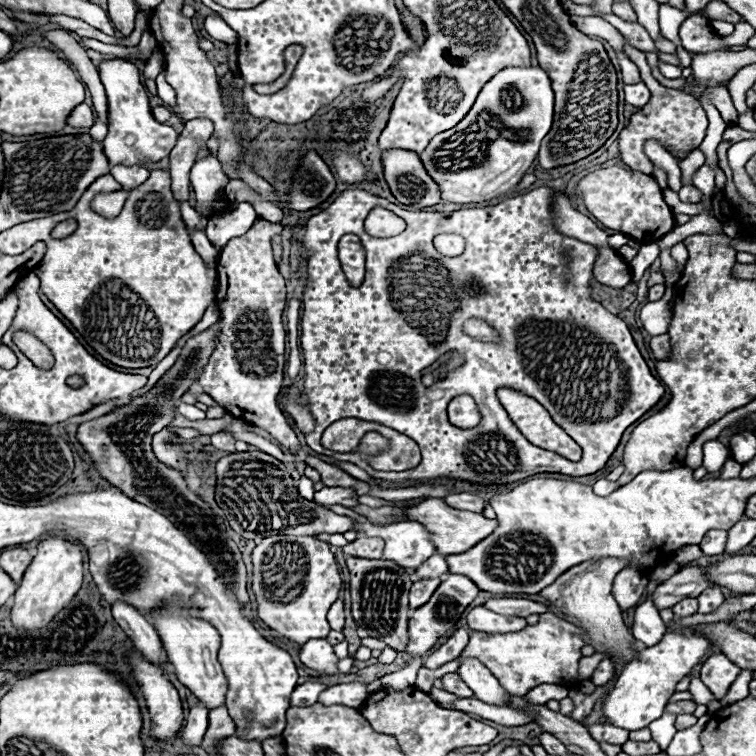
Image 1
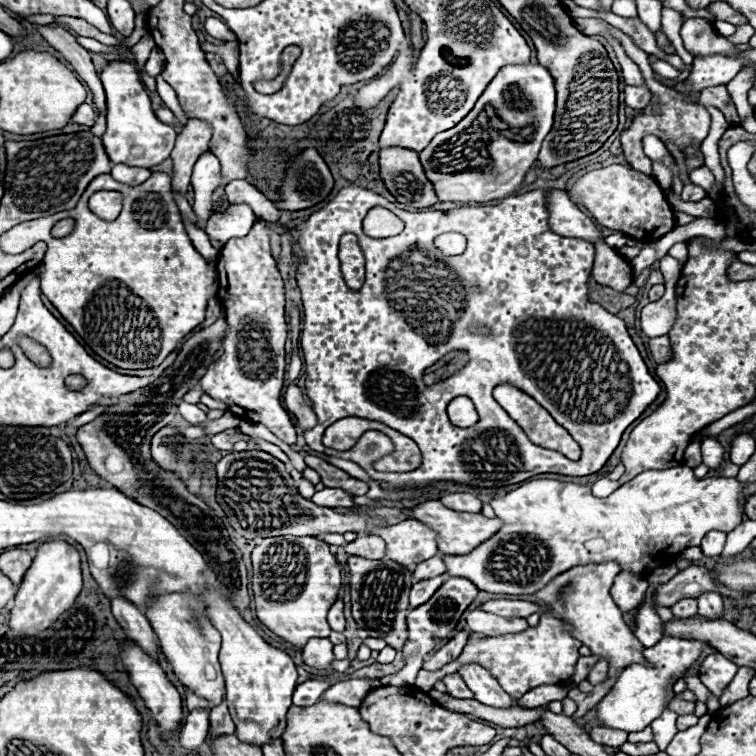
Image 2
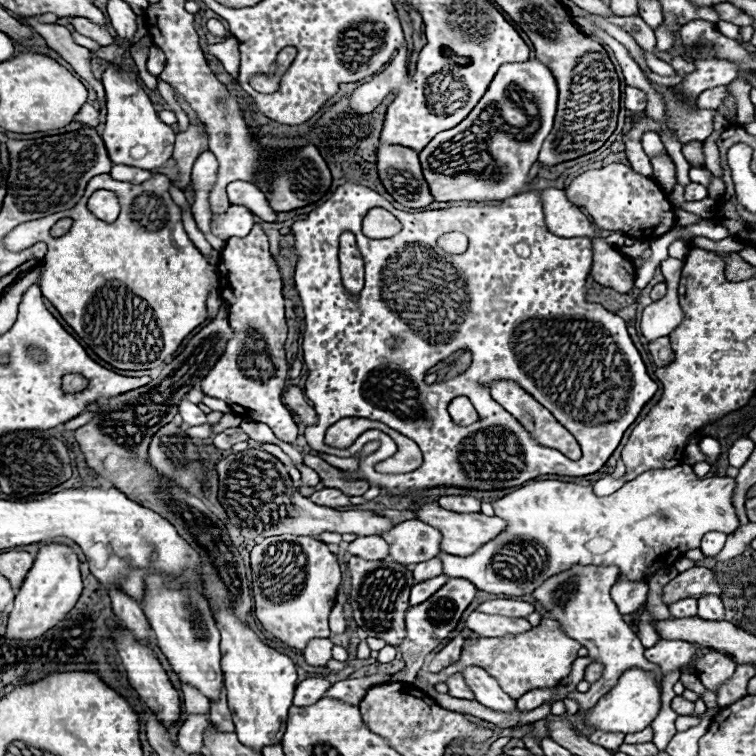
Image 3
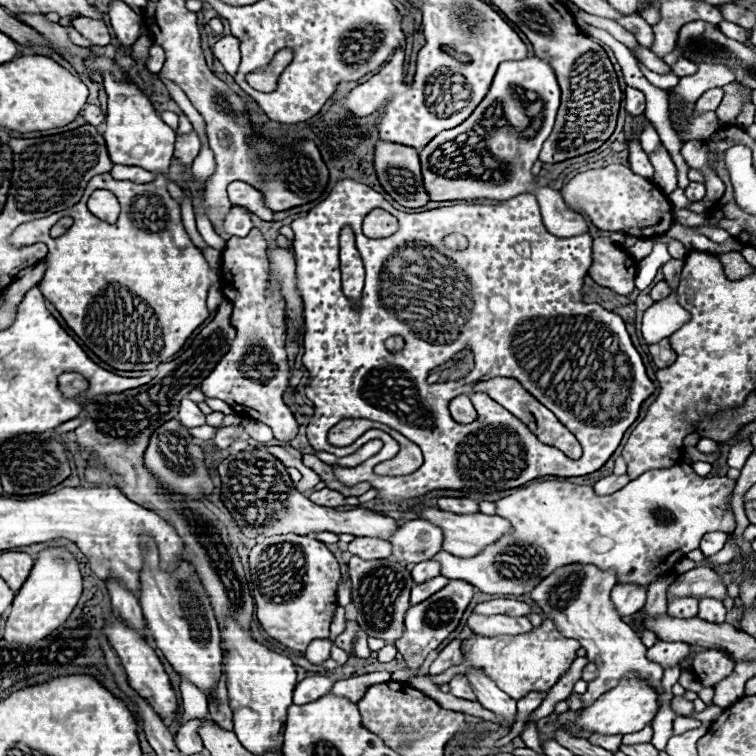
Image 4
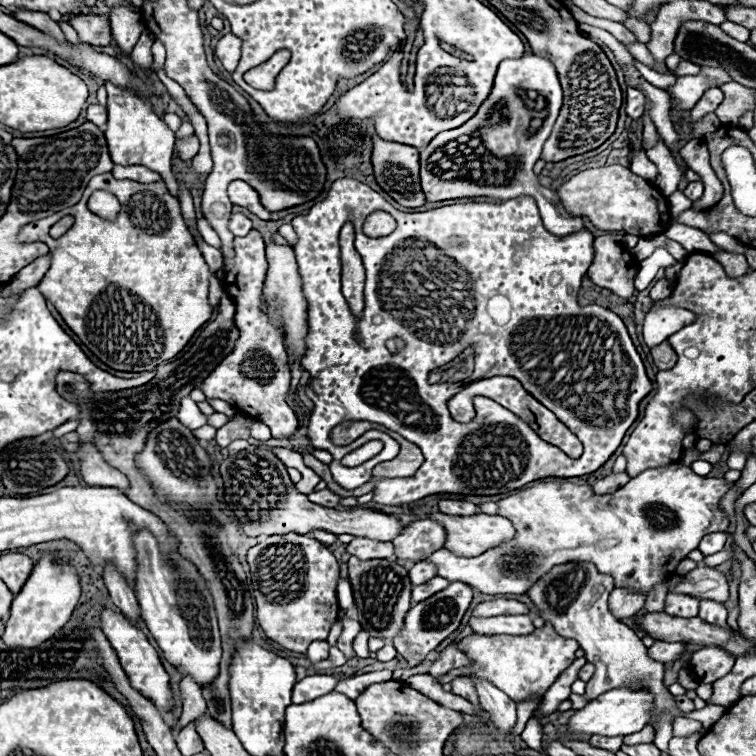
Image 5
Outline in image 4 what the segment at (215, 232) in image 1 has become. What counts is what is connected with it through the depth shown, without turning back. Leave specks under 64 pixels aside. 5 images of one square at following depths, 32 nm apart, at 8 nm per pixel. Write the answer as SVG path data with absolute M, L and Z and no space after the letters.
M234 206L232 210L230 210L230 214L226 216L226 222L224 222L224 230L228 232L228 234L232 234L232 236L246 236L250 230L252 230L252 220L250 220L250 216L242 210L242 208L238 208L238 206Z

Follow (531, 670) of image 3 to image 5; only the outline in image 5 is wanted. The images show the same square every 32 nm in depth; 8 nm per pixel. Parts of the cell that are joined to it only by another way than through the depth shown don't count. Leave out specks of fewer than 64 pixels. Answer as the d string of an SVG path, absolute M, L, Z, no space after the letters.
M550 624L544 628L536 628L528 636L482 636L472 634L458 642L458 650L464 652L474 660L474 666L470 668L458 668L458 676L478 676L484 680L490 680L496 688L506 692L516 704L530 700L532 696L542 698L544 692L554 684L554 680L566 670L574 660L574 652L578 650L576 640L566 640L554 632Z

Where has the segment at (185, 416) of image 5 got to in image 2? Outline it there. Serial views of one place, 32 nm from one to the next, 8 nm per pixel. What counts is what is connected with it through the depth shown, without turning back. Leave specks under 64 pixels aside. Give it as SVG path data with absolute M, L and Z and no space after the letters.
M188 402L180 404L180 414L190 424L200 424L206 420L206 412L202 412L196 404L188 404Z

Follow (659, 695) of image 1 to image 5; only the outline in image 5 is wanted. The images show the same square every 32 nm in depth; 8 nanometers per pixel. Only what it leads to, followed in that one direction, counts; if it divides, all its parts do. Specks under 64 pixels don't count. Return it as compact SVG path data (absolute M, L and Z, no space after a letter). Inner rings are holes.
M654 642L650 648L648 648L648 654L650 658L658 660L658 662L674 662L676 658L680 658L684 654L684 644L680 642ZM614 688L614 690L600 694L586 706L574 710L574 714L568 720L566 734L570 734L572 738L594 736L594 734L598 734L598 736L628 736L628 734L640 732L648 724L650 710L652 710L652 696L648 692L630 690L630 688Z

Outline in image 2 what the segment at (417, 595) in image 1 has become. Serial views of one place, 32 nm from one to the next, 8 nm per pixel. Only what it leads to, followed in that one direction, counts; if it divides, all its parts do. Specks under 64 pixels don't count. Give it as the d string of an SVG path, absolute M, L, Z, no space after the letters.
M442 574L442 576L428 578L428 580L422 580L422 582L414 584L412 586L412 592L410 592L410 608L416 608L416 606L424 604L446 580L448 580L448 576Z

